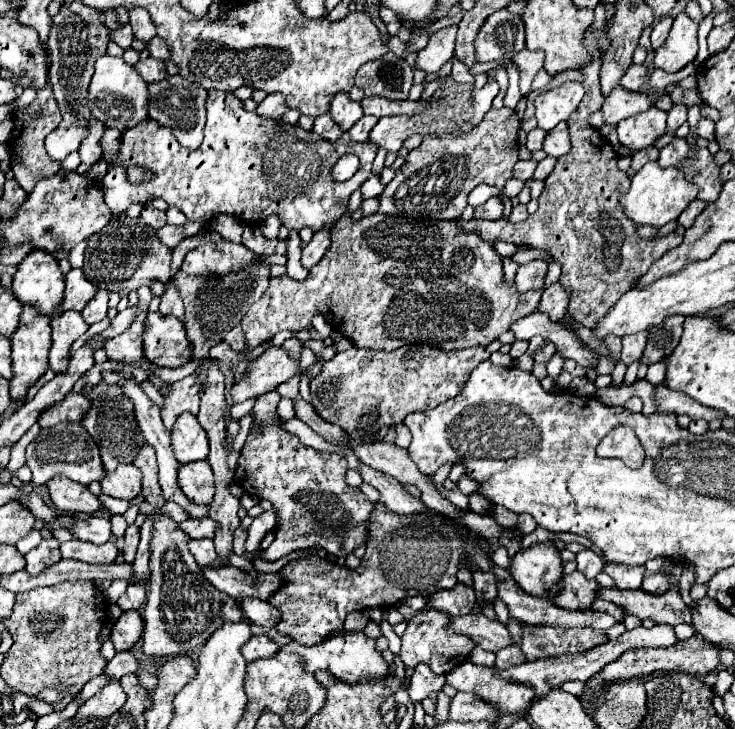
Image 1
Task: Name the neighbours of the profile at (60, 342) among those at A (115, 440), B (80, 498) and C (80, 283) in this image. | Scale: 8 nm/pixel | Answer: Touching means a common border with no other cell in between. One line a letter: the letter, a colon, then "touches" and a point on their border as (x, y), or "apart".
A: apart
B: apart
C: touches (73, 310)

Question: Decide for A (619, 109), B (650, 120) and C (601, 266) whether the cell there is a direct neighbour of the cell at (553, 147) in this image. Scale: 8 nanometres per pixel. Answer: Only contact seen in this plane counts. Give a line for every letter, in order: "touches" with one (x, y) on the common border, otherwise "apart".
A: apart
B: apart
C: touches (569, 141)

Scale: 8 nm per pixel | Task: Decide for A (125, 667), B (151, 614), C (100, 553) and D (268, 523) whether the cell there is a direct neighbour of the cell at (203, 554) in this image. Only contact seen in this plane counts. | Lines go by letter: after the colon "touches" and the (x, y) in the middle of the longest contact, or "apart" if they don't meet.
A: apart
B: touches (193, 555)
C: apart
D: apart

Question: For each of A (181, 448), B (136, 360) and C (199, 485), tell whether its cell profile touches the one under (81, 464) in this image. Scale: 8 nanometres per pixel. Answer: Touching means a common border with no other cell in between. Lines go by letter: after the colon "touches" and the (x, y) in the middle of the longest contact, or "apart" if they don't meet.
A: apart
B: apart
C: apart

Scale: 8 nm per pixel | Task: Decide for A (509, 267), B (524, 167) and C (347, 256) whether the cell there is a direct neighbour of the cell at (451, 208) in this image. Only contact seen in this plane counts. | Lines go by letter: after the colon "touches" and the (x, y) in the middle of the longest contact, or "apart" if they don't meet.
A: apart
B: touches (513, 167)
C: touches (417, 217)

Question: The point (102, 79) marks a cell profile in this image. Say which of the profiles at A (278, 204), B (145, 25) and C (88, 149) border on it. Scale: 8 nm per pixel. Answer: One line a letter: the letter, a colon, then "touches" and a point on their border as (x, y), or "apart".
A: touches (135, 126)
B: apart
C: touches (101, 122)

